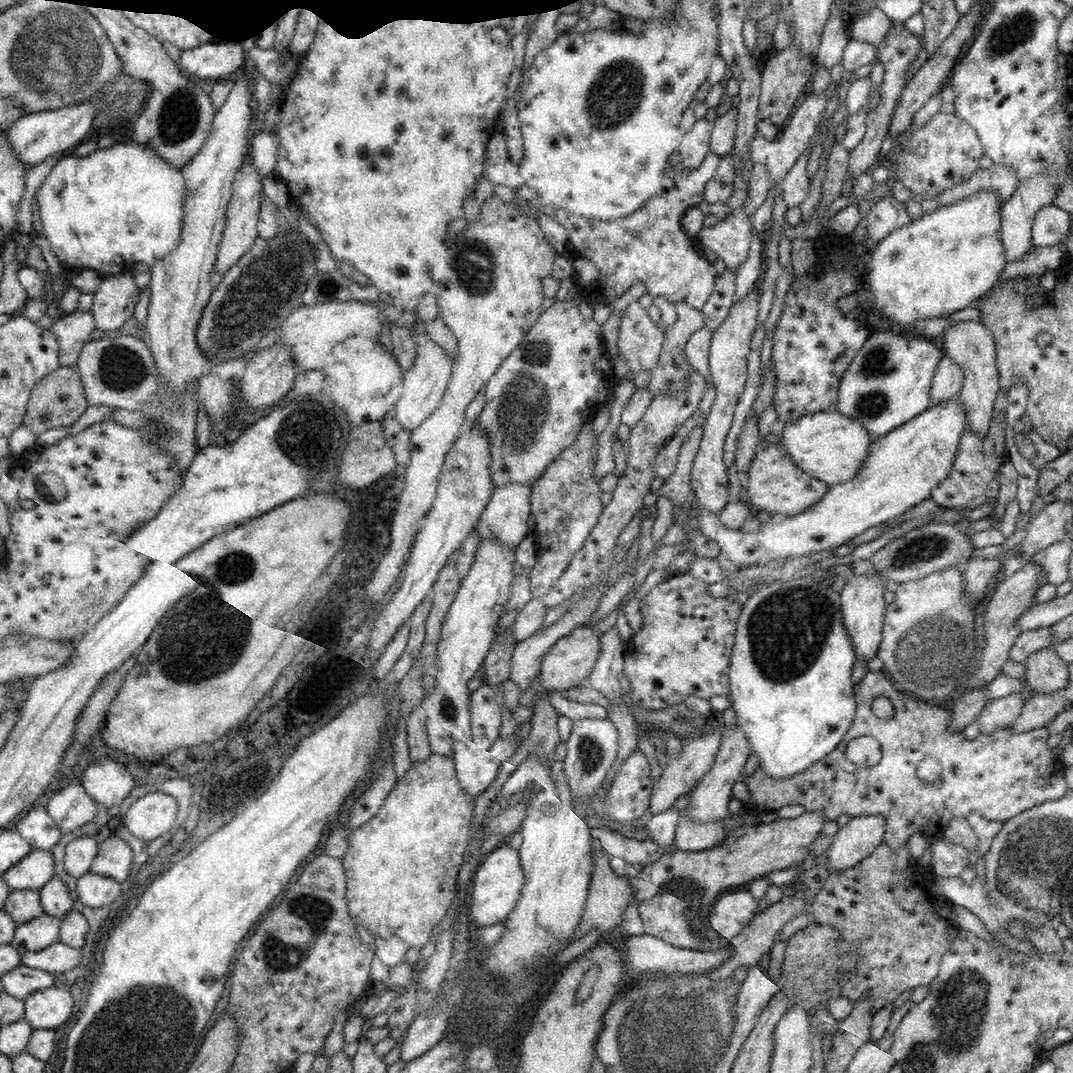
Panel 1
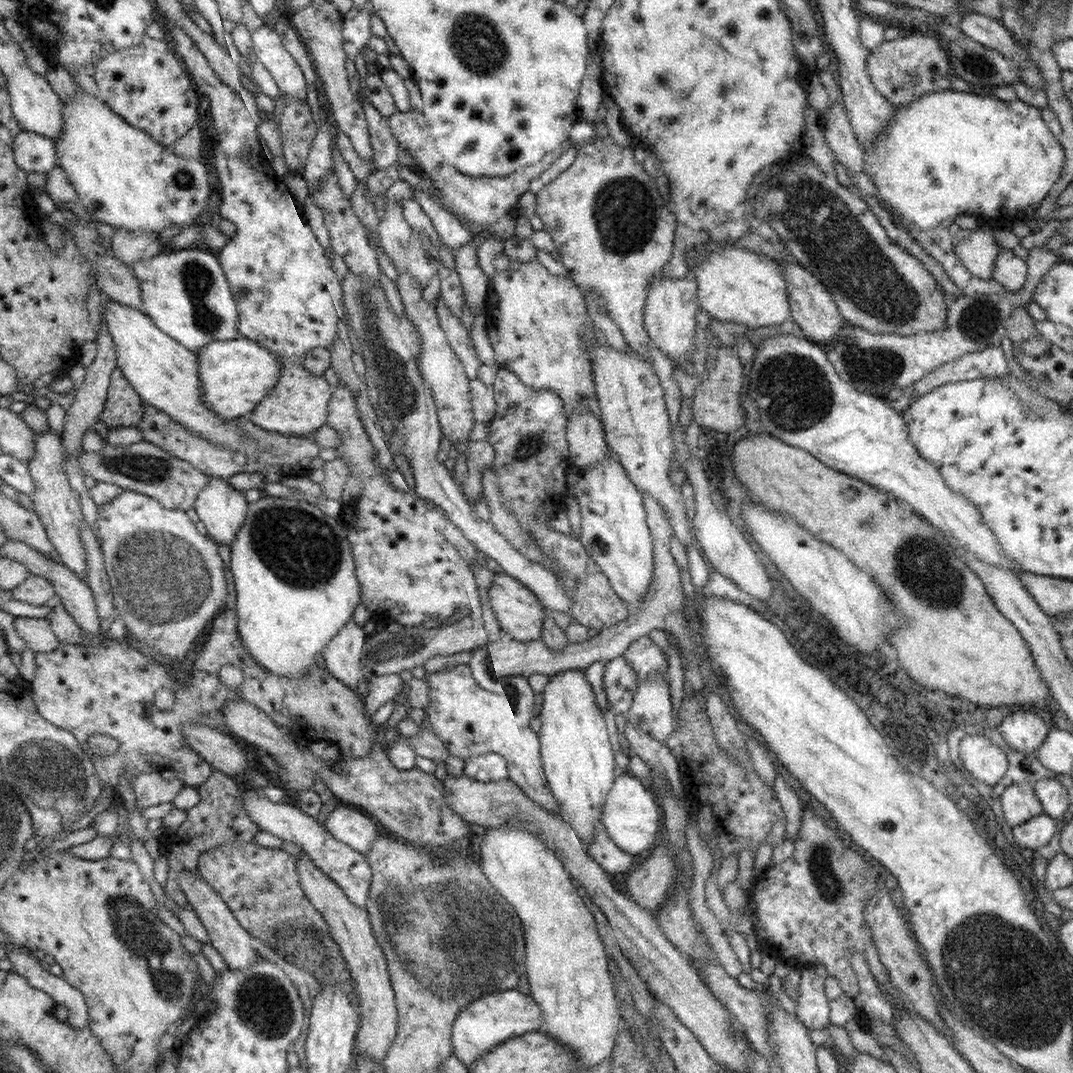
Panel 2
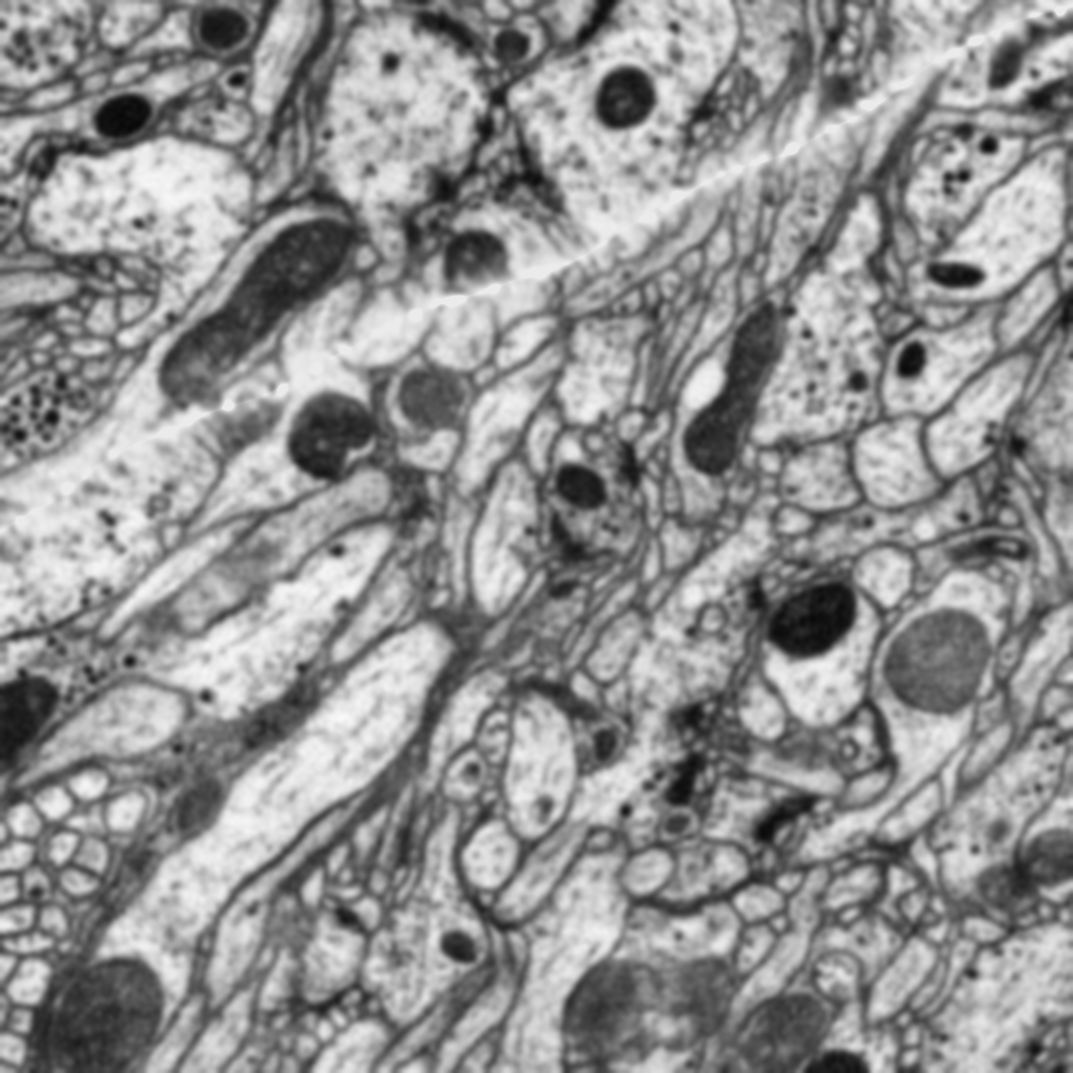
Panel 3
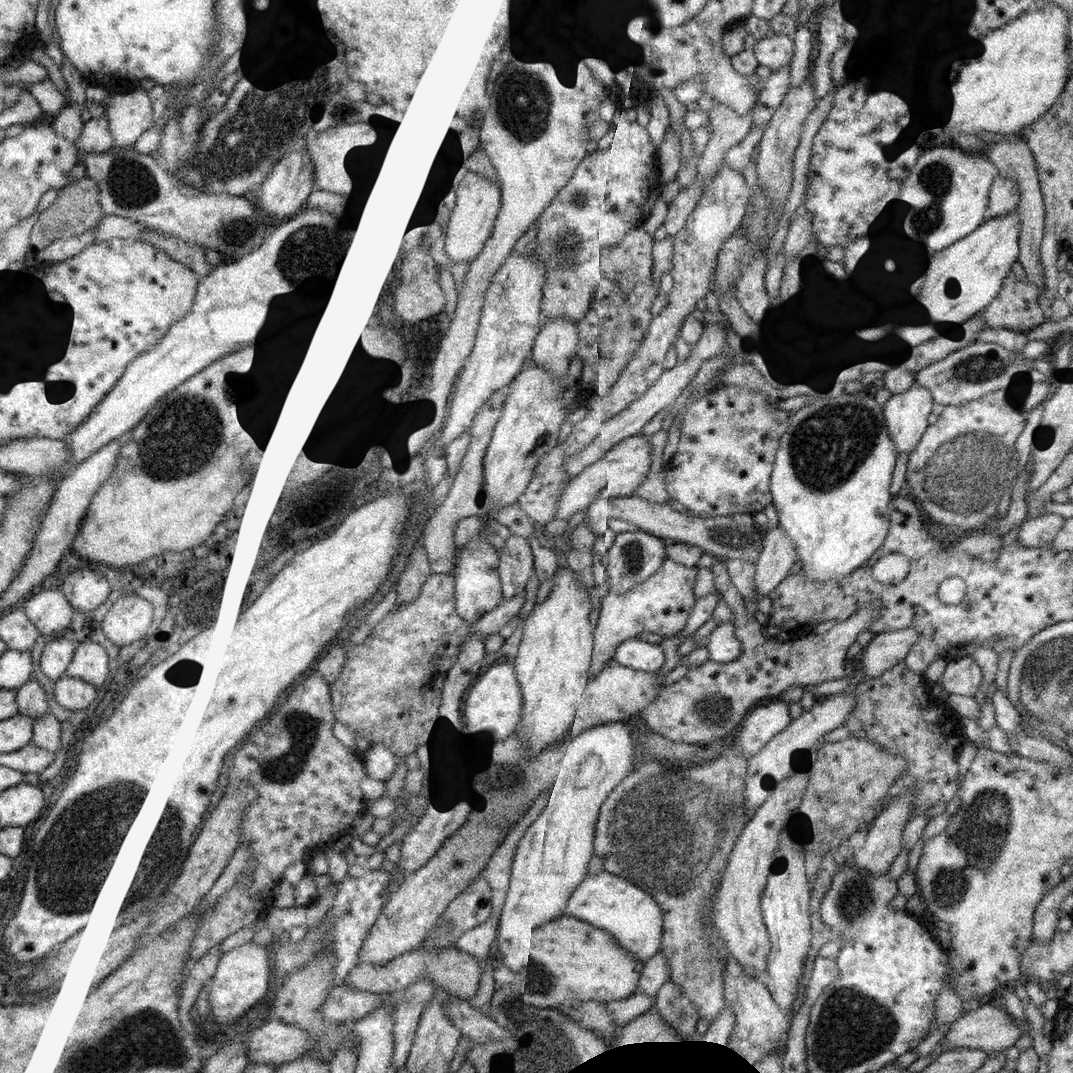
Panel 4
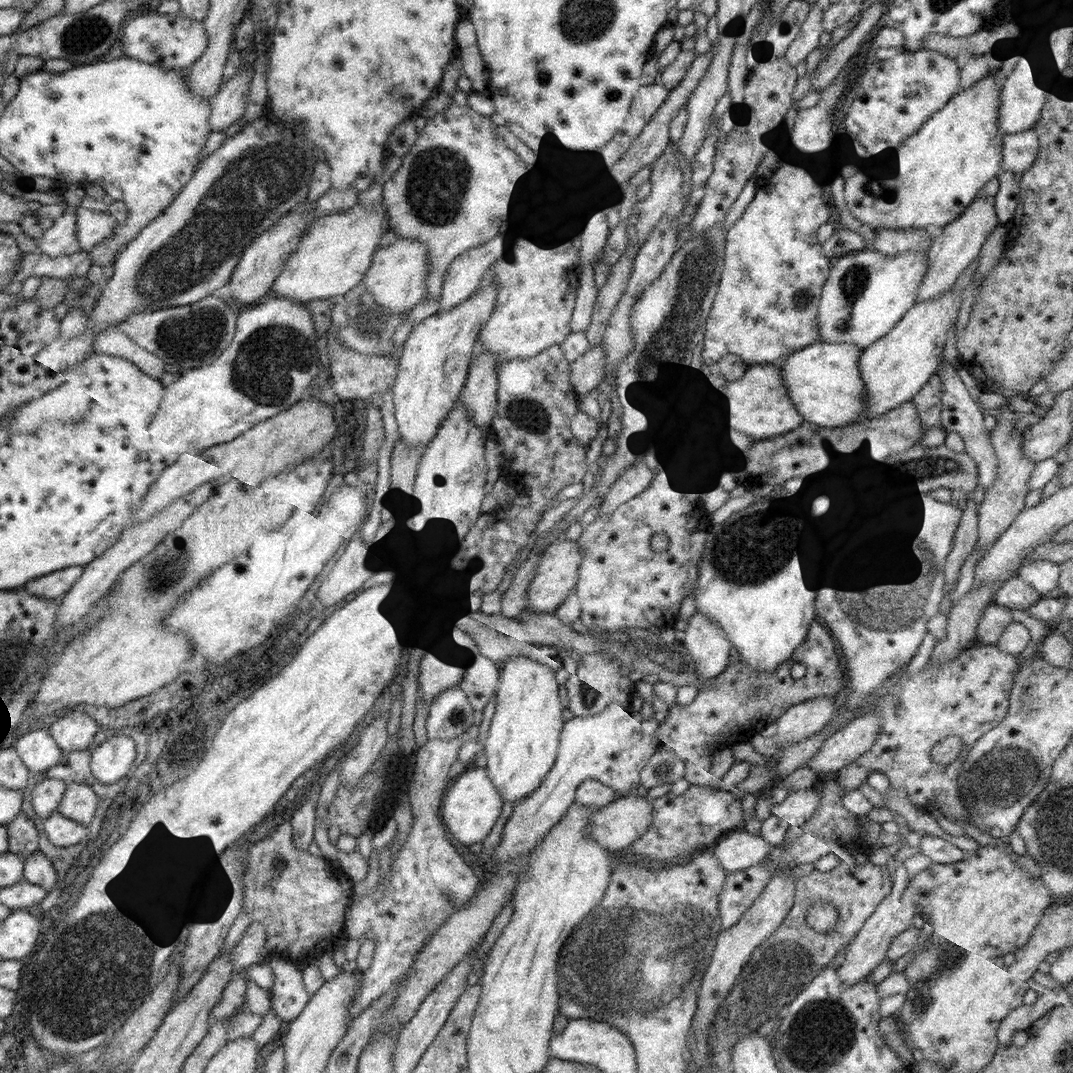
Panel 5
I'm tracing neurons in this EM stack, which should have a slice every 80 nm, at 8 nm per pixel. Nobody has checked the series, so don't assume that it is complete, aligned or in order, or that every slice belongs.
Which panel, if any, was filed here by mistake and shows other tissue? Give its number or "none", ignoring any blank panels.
none

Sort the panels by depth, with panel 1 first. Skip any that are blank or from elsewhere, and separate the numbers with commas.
1, 4, 2, 5, 3

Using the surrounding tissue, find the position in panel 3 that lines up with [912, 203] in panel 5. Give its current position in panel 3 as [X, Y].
[968, 283]

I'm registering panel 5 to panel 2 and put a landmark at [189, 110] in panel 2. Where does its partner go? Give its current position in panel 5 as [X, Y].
[858, 116]

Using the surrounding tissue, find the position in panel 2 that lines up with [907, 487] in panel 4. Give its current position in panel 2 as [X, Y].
[219, 593]

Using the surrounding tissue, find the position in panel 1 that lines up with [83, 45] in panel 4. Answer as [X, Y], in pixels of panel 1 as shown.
[70, 231]

